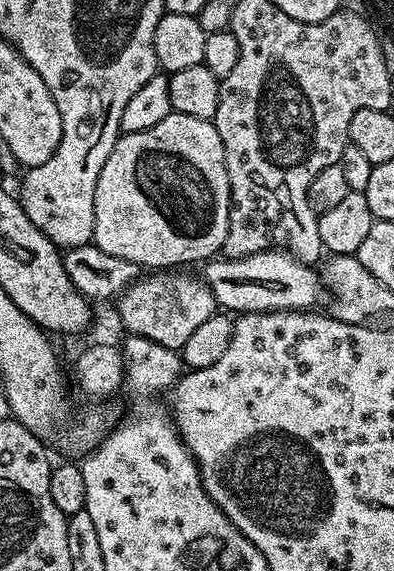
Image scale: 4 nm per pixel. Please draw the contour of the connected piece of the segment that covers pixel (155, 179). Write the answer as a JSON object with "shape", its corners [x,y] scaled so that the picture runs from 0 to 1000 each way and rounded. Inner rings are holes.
{"shape":[[[434,198],[368,231],[315,235],[292,247],[241,338],[239,429],[277,448],[307,448],[383,476],[475,469],[482,459],[523,461],[558,443],[581,406],[586,324],[571,287],[571,259],[543,212]]]}

